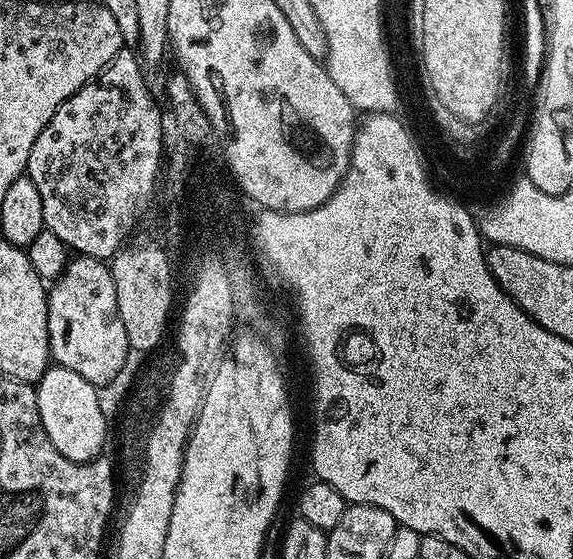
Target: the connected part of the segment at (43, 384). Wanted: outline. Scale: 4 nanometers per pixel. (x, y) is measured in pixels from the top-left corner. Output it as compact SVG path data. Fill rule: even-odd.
M51 365L46 368L42 378L36 384L38 392L38 408L40 409L40 421L56 449L64 453L77 463L88 463L92 459L99 458L103 454L102 446L106 443L106 415L102 412L102 403L98 400L100 395L99 388L94 387L80 373L72 373L72 369L64 369L57 365Z

